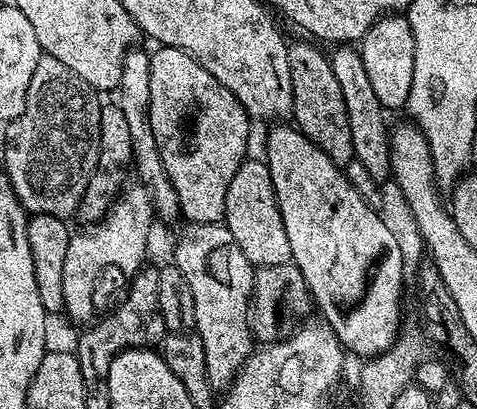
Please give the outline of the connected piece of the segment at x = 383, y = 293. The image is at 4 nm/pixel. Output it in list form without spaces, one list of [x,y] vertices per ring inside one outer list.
[[[274,125],[266,135],[266,155],[264,162],[272,177],[272,185],[276,193],[276,201],[280,205],[280,217],[284,217],[284,233],[288,233],[288,245],[290,246],[290,258],[304,273],[306,288],[310,291],[310,298],[316,311],[319,311],[321,318],[336,333],[336,337],[342,342],[343,348],[354,355],[361,357],[373,357],[384,353],[393,345],[398,337],[402,323],[402,247],[398,244],[398,239],[394,236],[394,231],[381,219],[379,212],[364,201],[360,195],[349,183],[345,170],[339,164],[332,162],[310,138],[298,130],[294,125]]]

